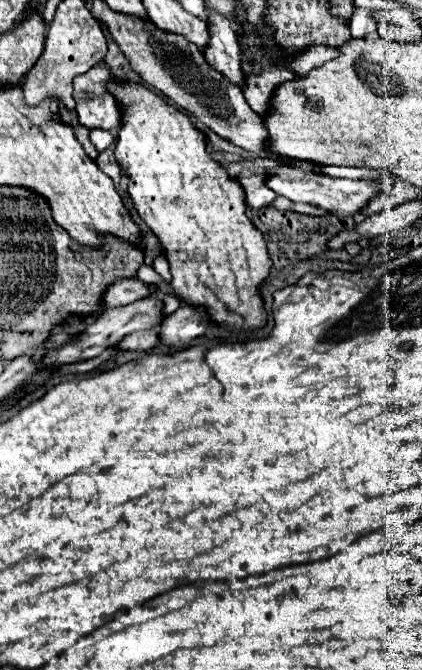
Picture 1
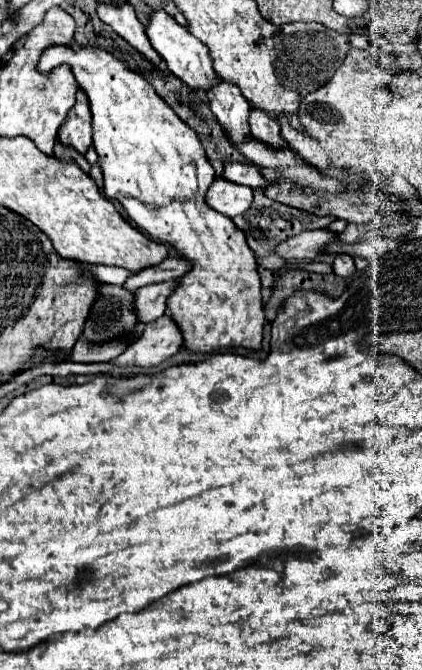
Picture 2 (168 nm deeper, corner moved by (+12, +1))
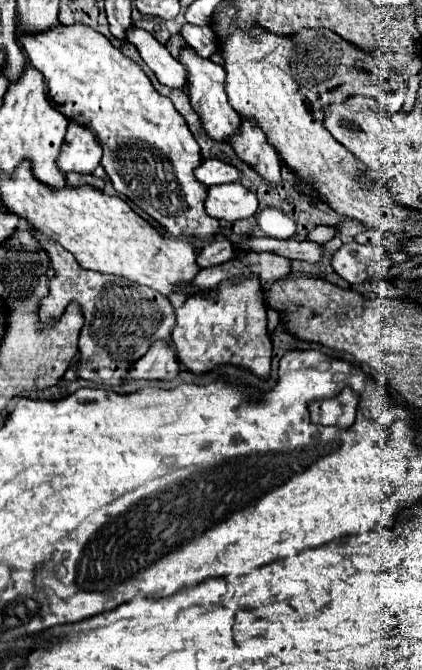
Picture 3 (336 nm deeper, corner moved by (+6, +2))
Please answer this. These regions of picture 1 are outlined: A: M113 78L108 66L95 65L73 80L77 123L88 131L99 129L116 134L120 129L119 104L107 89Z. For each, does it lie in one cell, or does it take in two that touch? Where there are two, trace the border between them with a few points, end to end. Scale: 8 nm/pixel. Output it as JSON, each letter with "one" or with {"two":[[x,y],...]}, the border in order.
{"A":"one"}

